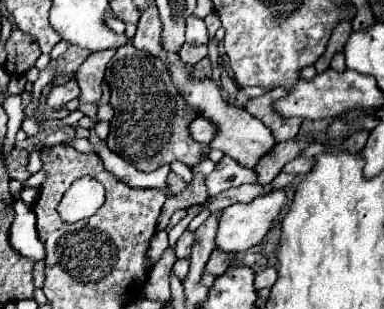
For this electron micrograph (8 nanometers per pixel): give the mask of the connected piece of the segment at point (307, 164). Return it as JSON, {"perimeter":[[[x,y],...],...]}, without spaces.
{"perimeter":[[[294,158],[292,162],[288,162],[284,168],[282,168],[282,172],[286,172],[286,174],[308,174],[310,170],[312,170],[312,158]]]}

